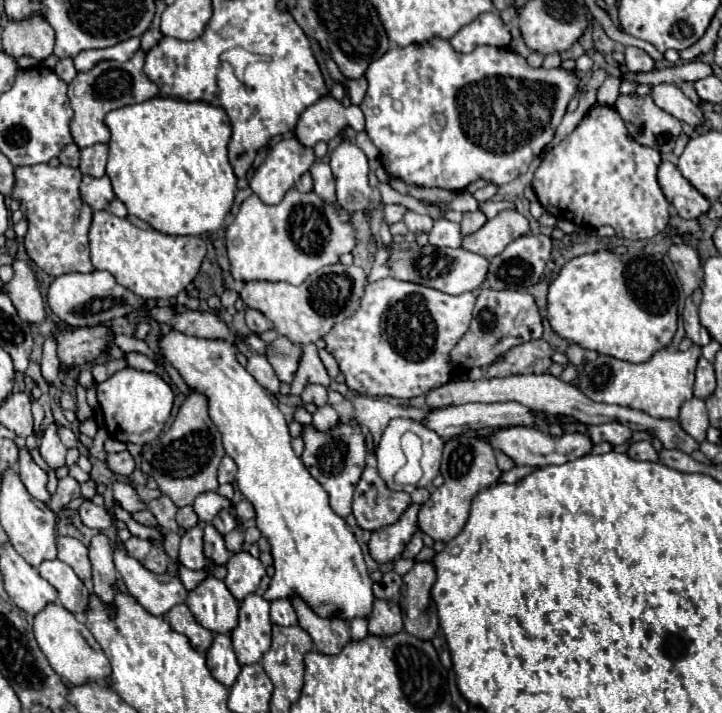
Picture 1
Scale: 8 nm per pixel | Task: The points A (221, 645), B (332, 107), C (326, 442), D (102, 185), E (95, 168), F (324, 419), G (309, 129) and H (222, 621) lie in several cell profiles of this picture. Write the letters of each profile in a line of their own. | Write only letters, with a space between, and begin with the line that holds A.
A
B G
C
D
E
F
H

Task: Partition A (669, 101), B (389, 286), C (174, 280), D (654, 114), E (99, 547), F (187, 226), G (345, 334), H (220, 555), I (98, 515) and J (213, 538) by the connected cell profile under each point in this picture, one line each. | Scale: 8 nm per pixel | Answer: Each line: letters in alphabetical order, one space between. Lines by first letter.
A
B G
C
D
E
F
H J
I

